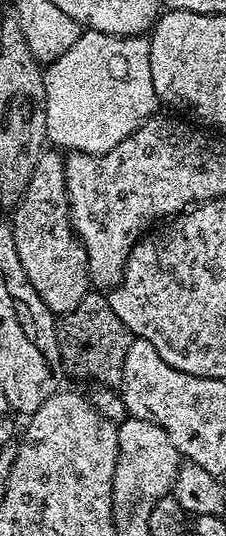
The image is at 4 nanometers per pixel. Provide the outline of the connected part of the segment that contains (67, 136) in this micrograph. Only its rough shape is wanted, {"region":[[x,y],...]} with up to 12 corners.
{"region":[[150,38],[46,64],[47,137],[104,155],[156,114]]}

